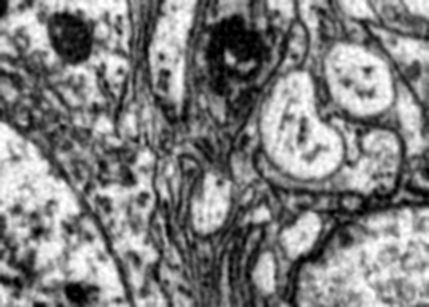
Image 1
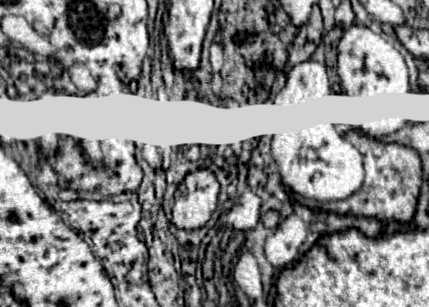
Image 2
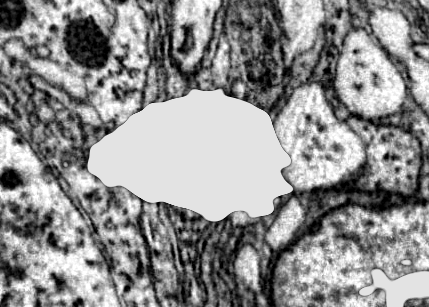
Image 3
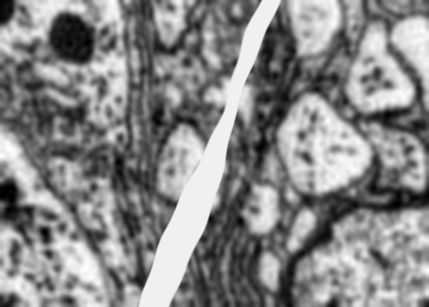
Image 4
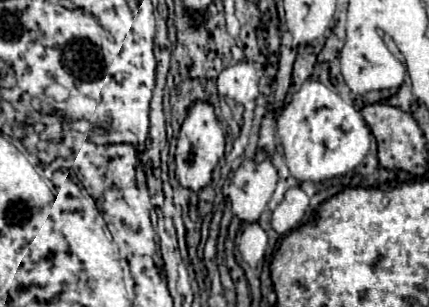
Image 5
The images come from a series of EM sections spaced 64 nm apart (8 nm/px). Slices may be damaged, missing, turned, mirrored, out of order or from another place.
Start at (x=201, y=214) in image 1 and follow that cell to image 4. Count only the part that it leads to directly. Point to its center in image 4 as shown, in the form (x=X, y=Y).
(x=184, y=157)

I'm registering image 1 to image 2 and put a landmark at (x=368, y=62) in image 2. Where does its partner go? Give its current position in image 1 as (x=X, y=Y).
(x=352, y=70)

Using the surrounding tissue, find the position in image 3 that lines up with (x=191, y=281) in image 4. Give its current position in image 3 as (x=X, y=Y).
(x=174, y=275)

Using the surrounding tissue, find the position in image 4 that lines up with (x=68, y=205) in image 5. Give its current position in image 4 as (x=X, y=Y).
(x=47, y=213)

